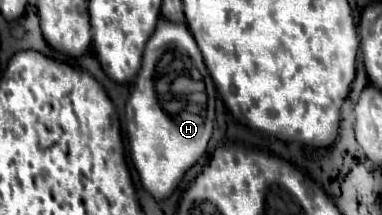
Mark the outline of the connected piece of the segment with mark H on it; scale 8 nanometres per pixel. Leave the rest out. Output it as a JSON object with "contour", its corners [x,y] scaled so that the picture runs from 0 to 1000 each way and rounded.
{"contour":[[[421,88],[380,219],[374,312],[327,498],[343,740],[369,860],[406,926],[442,916],[490,786],[537,721],[563,572],[563,433],[563,386],[490,116]]]}

